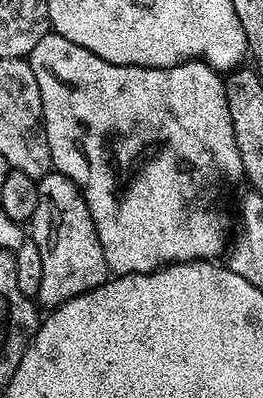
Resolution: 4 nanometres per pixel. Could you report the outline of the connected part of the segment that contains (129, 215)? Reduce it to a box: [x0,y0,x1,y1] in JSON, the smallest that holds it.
[27,32,245,275]

